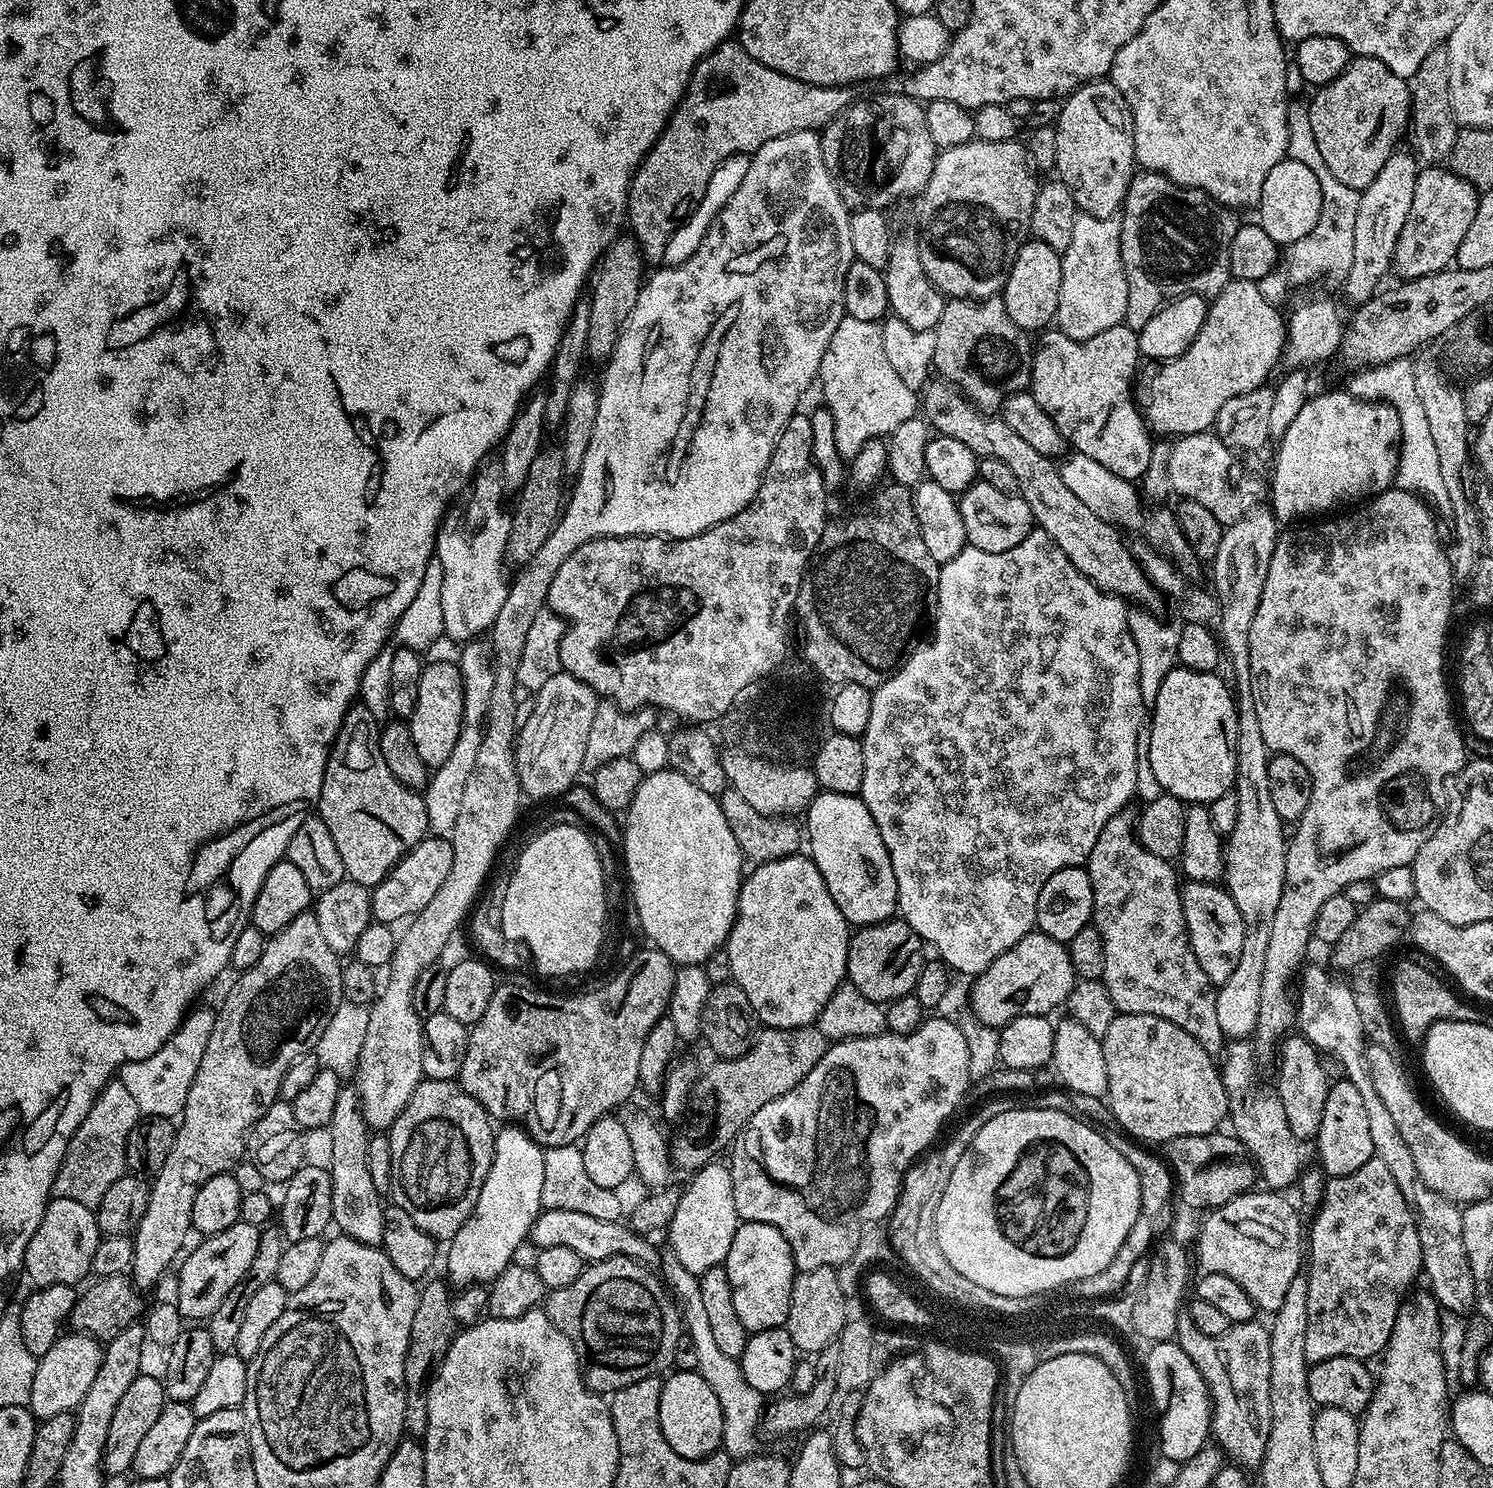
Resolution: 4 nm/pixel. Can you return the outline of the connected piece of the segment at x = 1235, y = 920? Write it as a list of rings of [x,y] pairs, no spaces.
[[[1188,880],[1183,885],[1180,897],[1194,958],[1198,958],[1198,966],[1202,966],[1202,974],[1206,974],[1209,982],[1214,986],[1222,985],[1230,974],[1234,974],[1238,958],[1242,958],[1242,914],[1238,914],[1238,906],[1234,906],[1234,898],[1230,898],[1227,887],[1216,882],[1207,884]]]

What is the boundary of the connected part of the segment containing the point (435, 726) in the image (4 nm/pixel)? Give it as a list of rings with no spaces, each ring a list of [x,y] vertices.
[[[436,660],[425,663],[422,670],[422,682],[418,682],[418,706],[414,706],[414,714],[410,718],[412,733],[414,734],[414,746],[422,757],[422,762],[428,764],[429,769],[436,769],[450,758],[454,751],[454,742],[458,742],[458,734],[462,726],[462,702],[464,701],[464,687],[462,686],[462,674],[459,663],[448,660]]]

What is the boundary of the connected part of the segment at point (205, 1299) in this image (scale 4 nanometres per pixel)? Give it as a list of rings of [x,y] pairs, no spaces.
[[[239,1219],[226,1230],[203,1237],[199,1241],[201,1244],[179,1261],[180,1277],[176,1280],[174,1302],[180,1307],[185,1321],[207,1321],[214,1314],[214,1310],[222,1306],[226,1294],[230,1294],[230,1290],[234,1290],[234,1286],[242,1282],[246,1270],[250,1270],[250,1262],[254,1262],[254,1254],[258,1254],[261,1231],[258,1226]]]

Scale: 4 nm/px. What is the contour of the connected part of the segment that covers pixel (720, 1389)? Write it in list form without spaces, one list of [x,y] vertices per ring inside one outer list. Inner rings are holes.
[[[670,1250],[665,1251],[665,1256],[661,1258],[660,1268],[664,1271],[663,1283],[670,1289],[679,1307],[683,1331],[692,1339],[694,1354],[698,1354],[696,1371],[702,1378],[706,1378],[706,1386],[714,1390],[718,1397],[718,1406],[722,1406],[723,1451],[733,1458],[751,1457],[756,1448],[756,1427],[761,1427],[766,1407],[765,1393],[754,1390],[754,1386],[746,1382],[746,1374],[742,1374],[740,1361],[730,1358],[730,1354],[726,1354],[717,1346],[702,1303],[699,1275],[688,1272],[686,1266],[682,1266],[682,1262],[678,1262],[678,1258]]]

